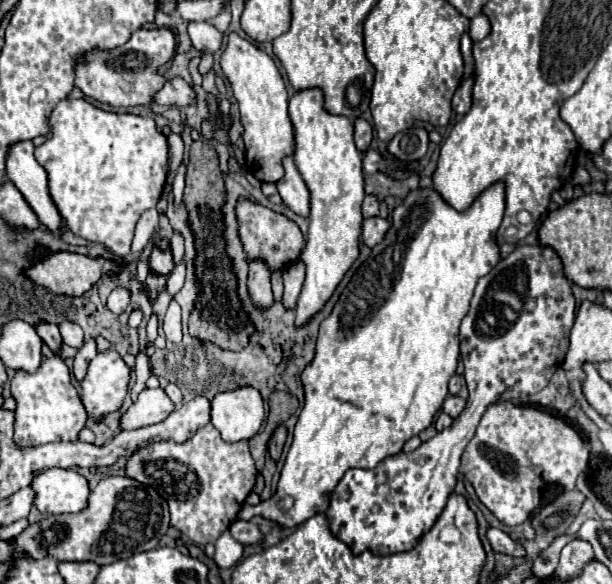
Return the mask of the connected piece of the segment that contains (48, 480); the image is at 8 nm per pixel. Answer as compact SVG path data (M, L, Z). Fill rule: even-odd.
M46 468L32 476L34 506L40 514L70 514L88 506L88 482L76 470Z

